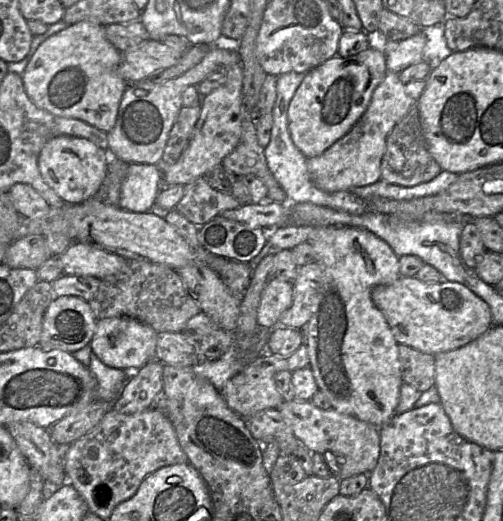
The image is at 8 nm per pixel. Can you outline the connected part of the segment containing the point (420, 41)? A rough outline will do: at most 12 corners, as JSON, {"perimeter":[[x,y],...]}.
{"perimeter":[[422,31],[401,41],[382,41],[387,70],[399,74],[424,60]]}

